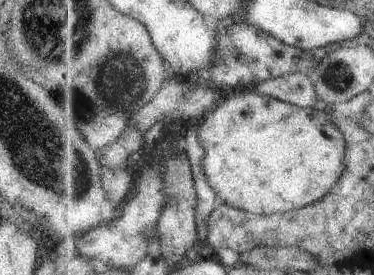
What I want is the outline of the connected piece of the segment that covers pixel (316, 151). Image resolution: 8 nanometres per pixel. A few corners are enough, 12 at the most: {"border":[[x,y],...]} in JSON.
{"border":[[228,93],[201,119],[217,201],[287,213],[347,169],[324,110]]}

